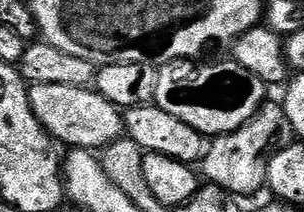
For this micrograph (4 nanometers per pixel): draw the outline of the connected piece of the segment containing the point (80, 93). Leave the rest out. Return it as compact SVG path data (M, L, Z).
M61 83L31 85L27 90L33 115L41 123L48 137L64 141L71 149L102 151L124 136L123 113L109 103L94 88L65 87Z

